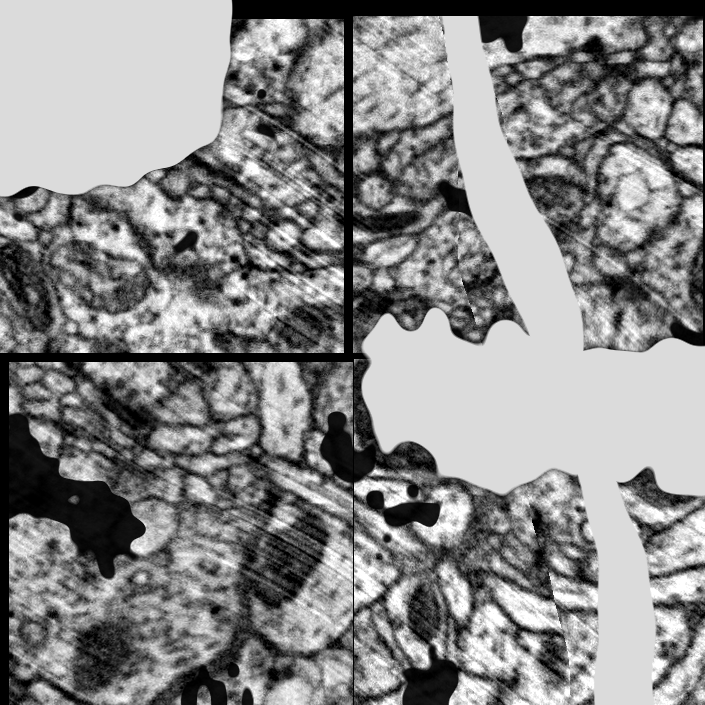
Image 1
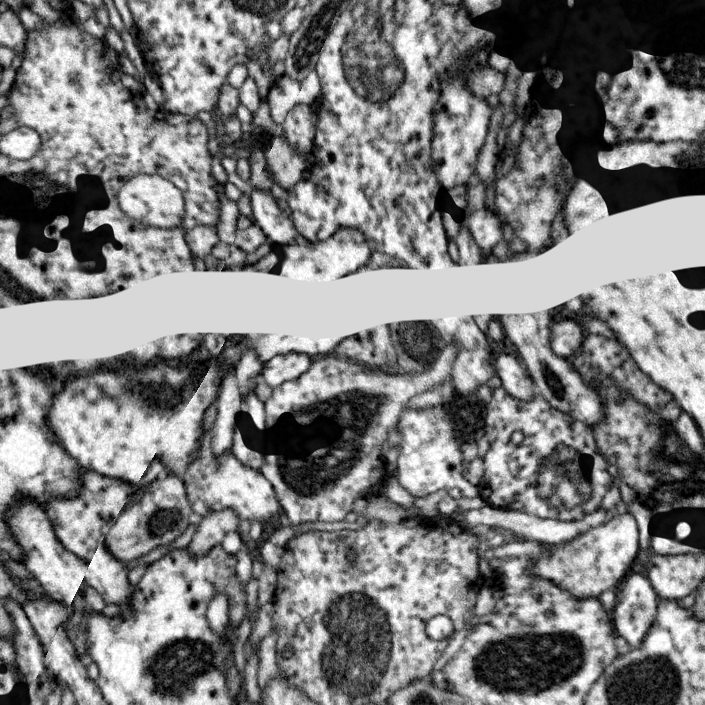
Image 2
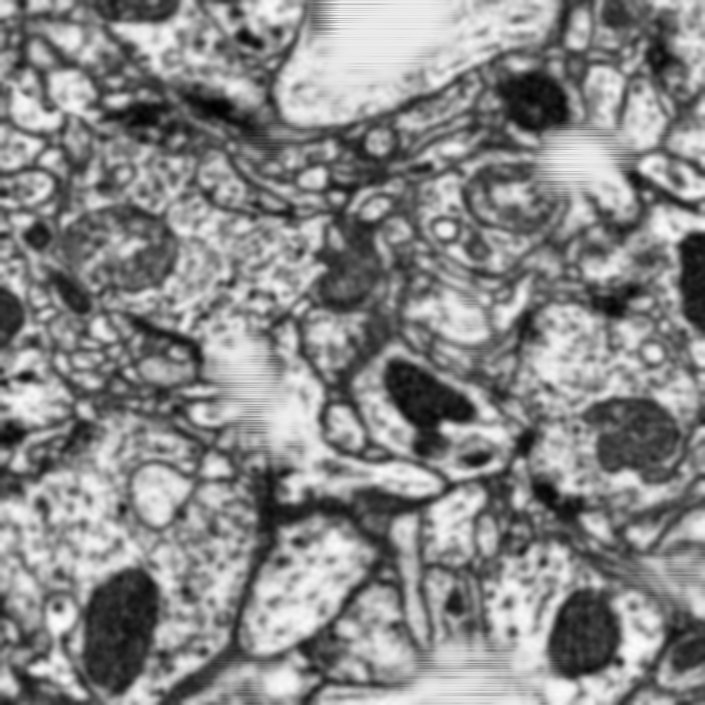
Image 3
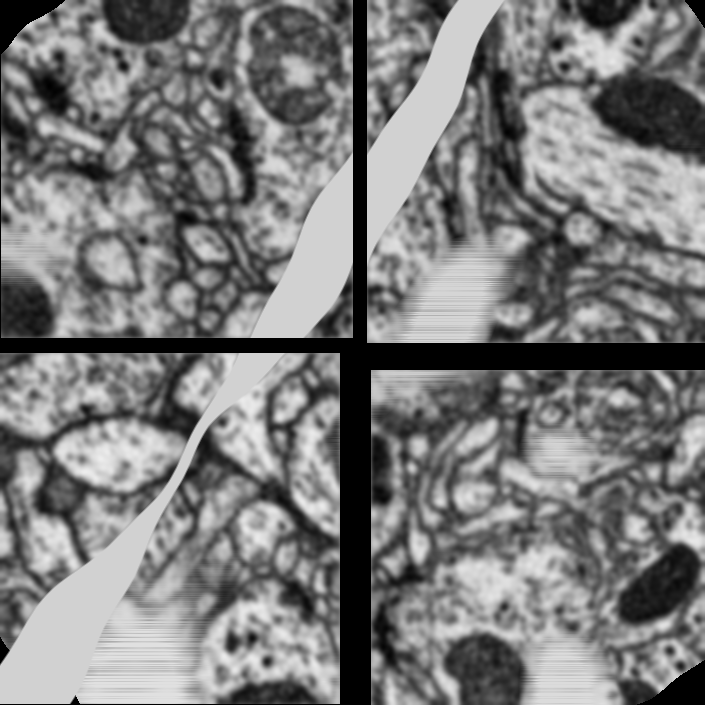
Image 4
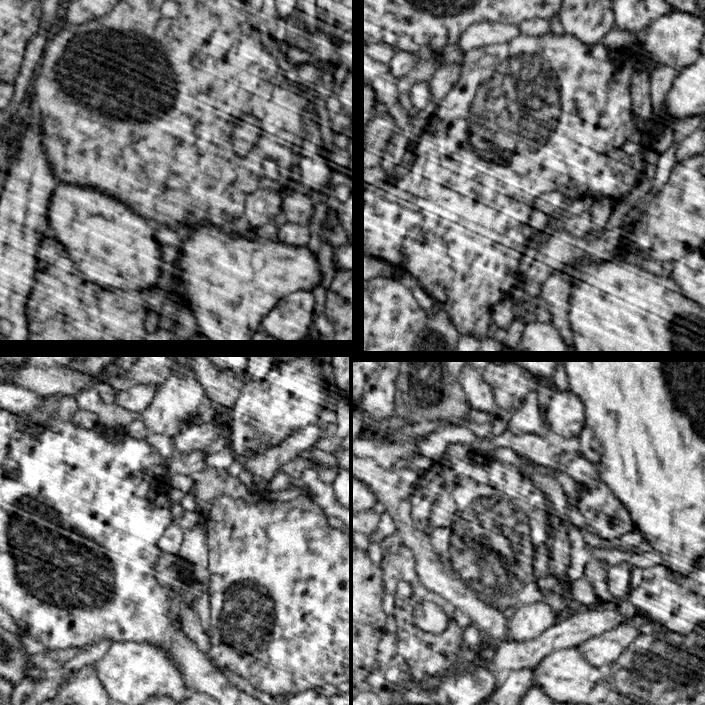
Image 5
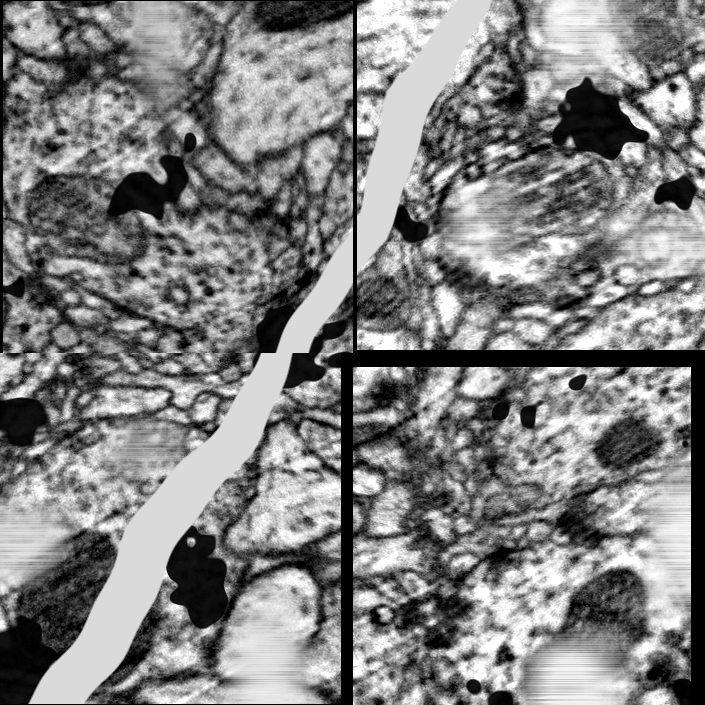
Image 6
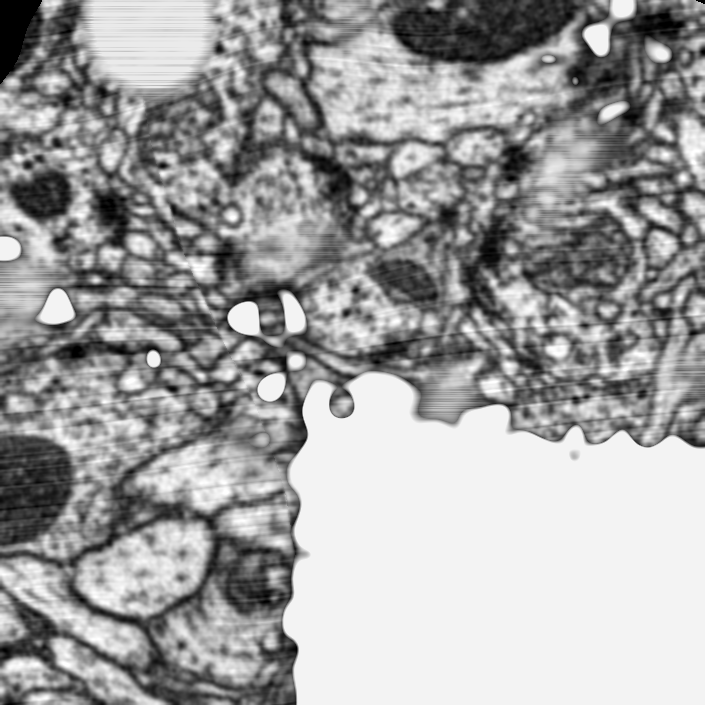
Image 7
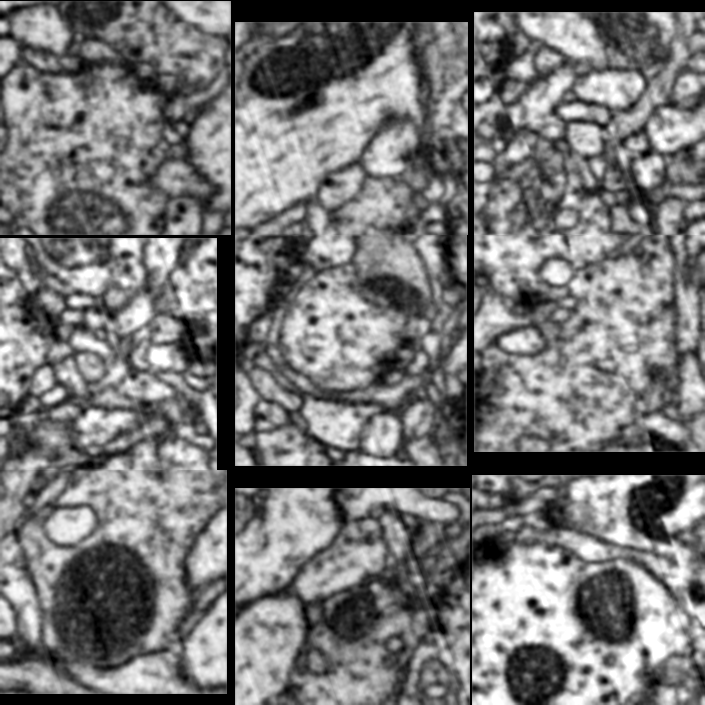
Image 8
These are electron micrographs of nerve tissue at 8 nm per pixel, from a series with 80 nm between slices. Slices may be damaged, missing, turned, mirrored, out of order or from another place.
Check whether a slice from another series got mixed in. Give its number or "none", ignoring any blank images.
none

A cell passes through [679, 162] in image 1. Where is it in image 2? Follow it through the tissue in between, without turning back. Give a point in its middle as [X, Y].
[638, 611]

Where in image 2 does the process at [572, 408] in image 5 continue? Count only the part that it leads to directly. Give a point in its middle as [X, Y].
[567, 337]

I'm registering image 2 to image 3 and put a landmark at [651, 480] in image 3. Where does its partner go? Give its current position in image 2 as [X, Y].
[332, 657]

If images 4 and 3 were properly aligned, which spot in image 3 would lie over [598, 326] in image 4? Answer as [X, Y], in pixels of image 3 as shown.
[455, 182]

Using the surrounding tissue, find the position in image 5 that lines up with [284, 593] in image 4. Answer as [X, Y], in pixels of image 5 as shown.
[149, 469]

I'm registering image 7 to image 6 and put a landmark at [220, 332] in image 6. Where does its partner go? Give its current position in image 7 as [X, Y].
[256, 268]

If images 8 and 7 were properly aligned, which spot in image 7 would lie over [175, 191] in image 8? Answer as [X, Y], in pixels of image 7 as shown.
[265, 92]

